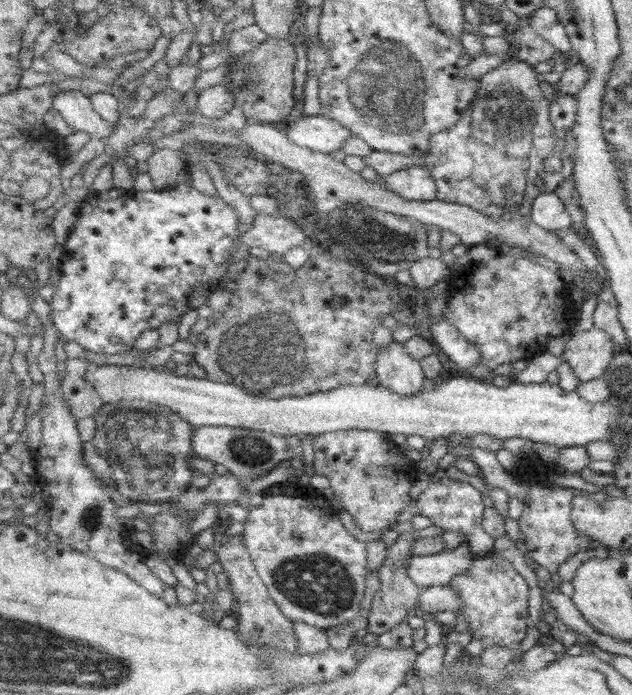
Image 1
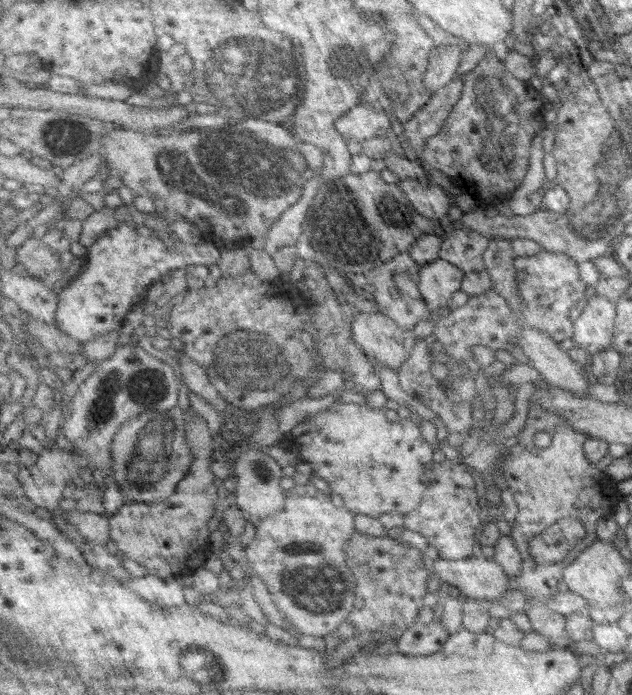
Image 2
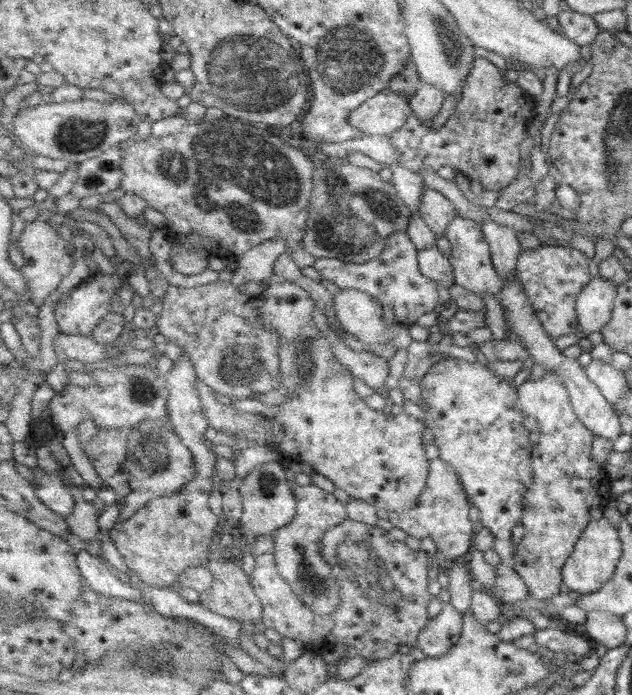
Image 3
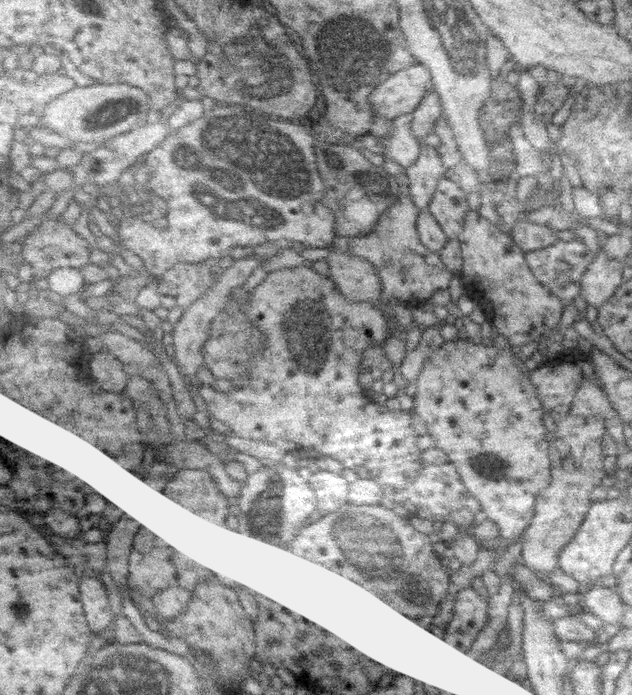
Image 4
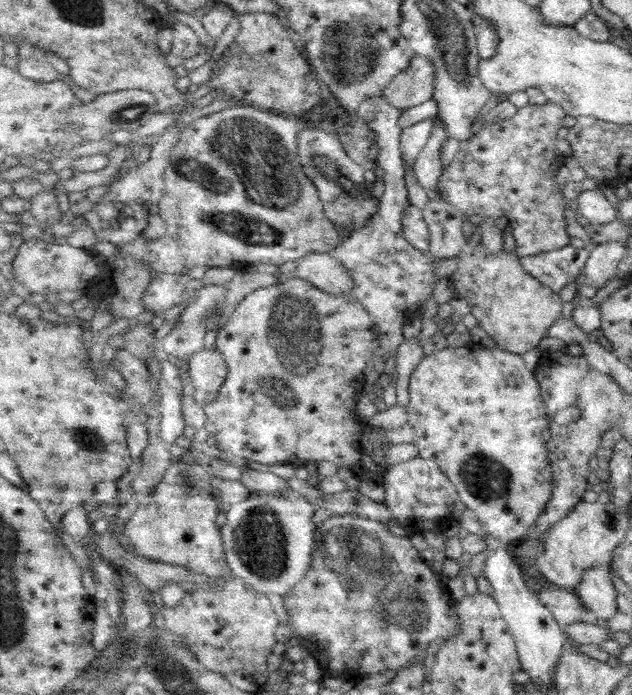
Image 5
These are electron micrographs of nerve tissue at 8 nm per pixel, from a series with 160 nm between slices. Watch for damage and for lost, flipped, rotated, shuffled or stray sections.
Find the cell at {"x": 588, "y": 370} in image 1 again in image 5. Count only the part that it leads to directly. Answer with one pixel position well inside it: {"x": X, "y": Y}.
{"x": 604, "y": 263}

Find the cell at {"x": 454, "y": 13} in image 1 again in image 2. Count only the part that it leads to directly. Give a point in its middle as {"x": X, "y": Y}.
{"x": 443, "y": 67}

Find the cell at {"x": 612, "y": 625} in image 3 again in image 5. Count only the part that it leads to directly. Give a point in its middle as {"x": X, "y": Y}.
{"x": 598, "y": 593}

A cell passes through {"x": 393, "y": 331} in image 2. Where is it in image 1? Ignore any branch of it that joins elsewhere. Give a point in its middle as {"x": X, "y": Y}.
{"x": 398, "y": 369}

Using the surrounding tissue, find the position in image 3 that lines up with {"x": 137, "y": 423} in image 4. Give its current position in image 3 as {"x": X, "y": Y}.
{"x": 129, "y": 436}

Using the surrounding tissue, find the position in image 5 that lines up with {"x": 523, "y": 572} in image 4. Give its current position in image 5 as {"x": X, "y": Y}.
{"x": 517, "y": 583}

